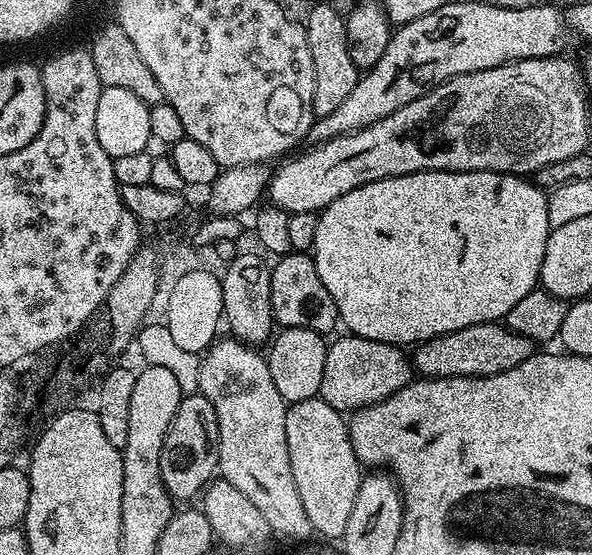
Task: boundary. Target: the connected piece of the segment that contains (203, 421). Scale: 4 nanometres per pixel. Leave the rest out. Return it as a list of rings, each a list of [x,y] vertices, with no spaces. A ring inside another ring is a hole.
[[[202,394],[193,396],[183,396],[177,406],[177,414],[173,418],[173,422],[169,426],[169,430],[165,434],[165,442],[161,450],[161,458],[159,459],[159,469],[161,470],[161,478],[165,490],[169,493],[172,501],[187,500],[183,502],[191,502],[191,500],[200,495],[211,483],[216,475],[219,467],[219,423],[217,422],[217,410],[213,406],[213,402],[209,402],[209,398],[205,398]]]

